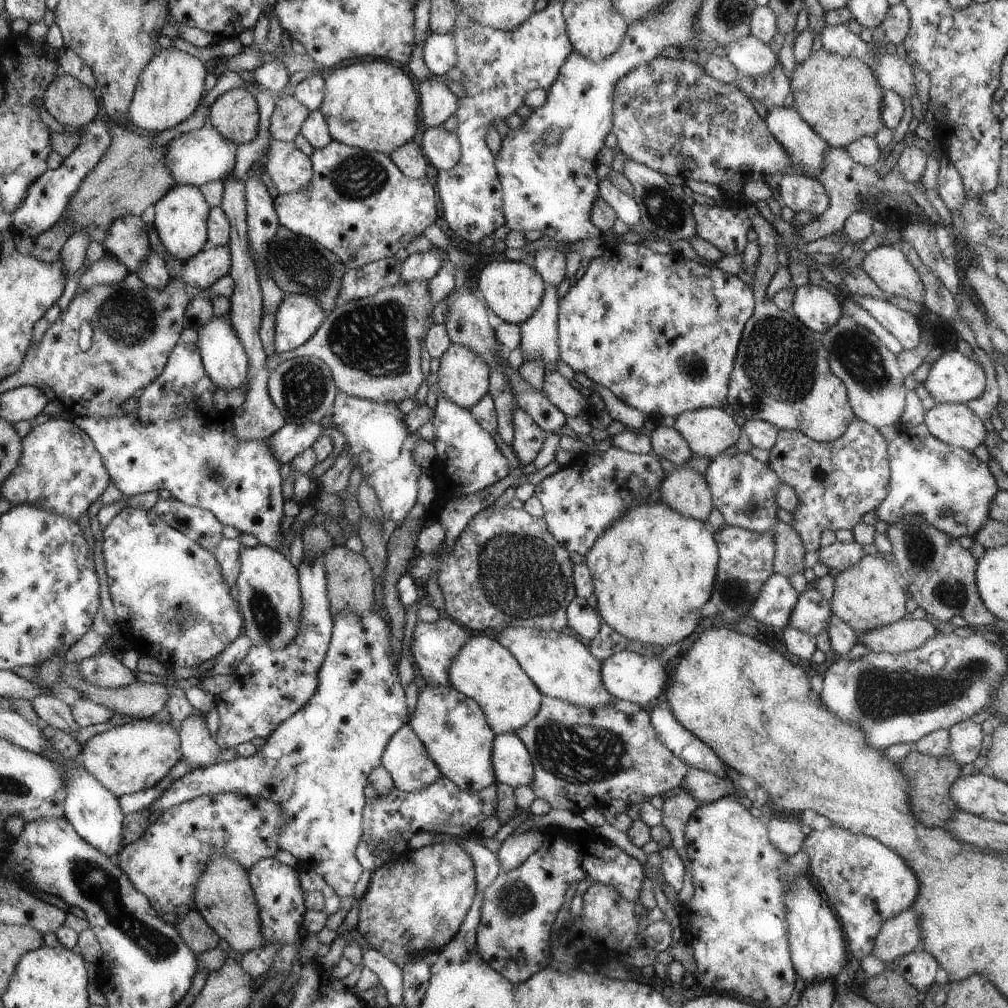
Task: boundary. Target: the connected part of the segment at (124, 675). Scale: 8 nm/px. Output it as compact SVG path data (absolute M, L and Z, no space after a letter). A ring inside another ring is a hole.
M96 653L79 662L81 675L94 686L117 689L136 682L136 671L120 666L112 653Z

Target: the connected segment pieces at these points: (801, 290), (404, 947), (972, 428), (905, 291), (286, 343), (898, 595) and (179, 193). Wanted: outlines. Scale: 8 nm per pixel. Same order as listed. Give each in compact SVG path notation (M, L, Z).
M816 282L796 288L790 310L810 330L824 334L843 315L839 298Z
M457 842L432 843L420 849L401 848L388 863L373 870L368 890L358 900L357 930L369 945L401 969L416 959L436 955L457 935L475 899L477 882L472 859Z
M967 403L934 404L925 412L924 424L934 438L967 451L973 452L986 438L986 427Z
M900 246L876 247L866 253L861 267L886 296L902 296L923 305L924 284Z
M286 293L274 315L277 352L294 350L312 338L326 315L312 295Z
M864 555L854 566L834 577L833 596L829 600L833 614L857 633L907 618L906 602L910 596L898 573L896 566L886 561L884 555Z
M174 185L153 204L155 220L153 227L157 230L161 243L167 251L180 262L197 255L208 243L208 218L212 206L206 200L201 189L196 185Z

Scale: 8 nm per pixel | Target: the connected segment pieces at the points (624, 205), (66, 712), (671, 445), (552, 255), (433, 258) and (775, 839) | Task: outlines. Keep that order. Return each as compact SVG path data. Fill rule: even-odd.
M608 178L600 179L598 188L600 198L616 211L617 218L623 220L630 228L641 224L641 210L634 197L623 193Z
M44 692L39 697L32 699L31 703L36 714L48 726L73 737L79 735L80 728L73 719L71 706L68 706L65 702L54 698L52 695L46 695Z
M652 423L648 435L653 453L659 458L666 458L677 466L684 466L692 456L693 452L687 440L674 427L662 427Z
M542 248L529 263L547 286L558 287L566 278L566 254L561 251Z
M432 249L420 255L414 253L401 262L399 275L402 281L413 280L430 281L444 264L448 264L443 258L444 250Z
M775 814L772 820L766 821L766 825L770 842L780 852L790 856L802 848L806 834L800 823L798 824L794 820L780 820L780 818L776 818Z

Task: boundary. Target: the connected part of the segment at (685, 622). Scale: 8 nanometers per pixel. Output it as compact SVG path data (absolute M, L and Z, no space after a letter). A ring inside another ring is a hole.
M662 501L648 502L638 505L631 511L627 511L621 517L615 520L610 529L607 529L600 538L594 543L594 546L585 554L585 563L590 569L593 580L593 593L596 595L598 614L602 617L604 623L613 628L618 634L625 636L631 641L646 643L649 645L658 645L661 648L668 644L676 644L688 638L694 628L700 623L700 611L702 606L710 600L714 590L714 580L716 580L717 564L719 561L719 550L713 533L711 533L702 521L682 516L679 512L671 509Z

